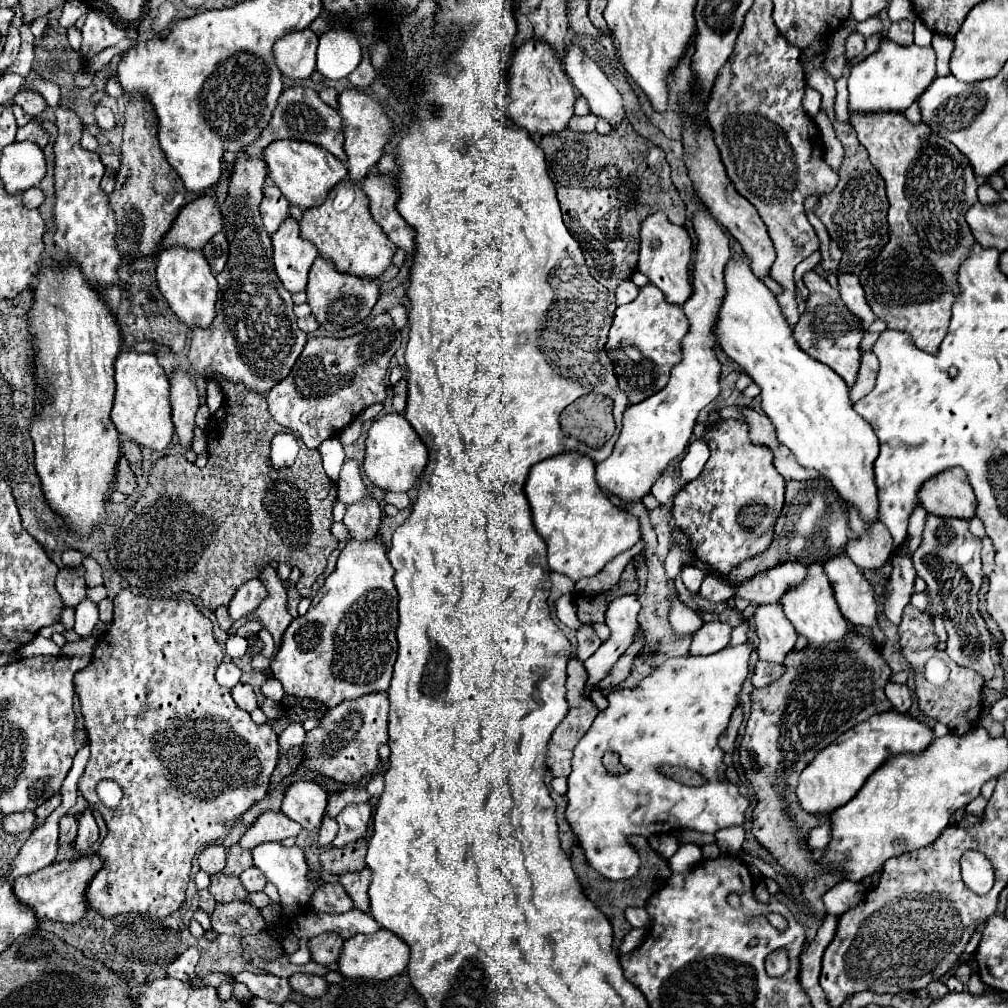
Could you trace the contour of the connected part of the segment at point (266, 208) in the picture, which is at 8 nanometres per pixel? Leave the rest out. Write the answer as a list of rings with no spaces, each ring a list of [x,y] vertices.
[[[267,185],[265,187],[265,197],[261,201],[261,217],[265,221],[265,229],[269,235],[277,231],[277,227],[291,217],[289,215],[289,201],[283,197],[277,185]]]

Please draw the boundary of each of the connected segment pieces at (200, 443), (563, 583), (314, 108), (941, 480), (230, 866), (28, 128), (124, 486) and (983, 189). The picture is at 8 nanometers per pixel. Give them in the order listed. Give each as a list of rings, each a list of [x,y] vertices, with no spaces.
[[[195,427],[193,429],[193,443],[191,443],[191,449],[197,453],[197,455],[205,455],[207,451],[207,443],[205,443],[205,431]]]
[[[551,572],[550,575],[552,586],[548,599],[549,607],[555,607],[555,601],[566,592],[572,592],[575,582],[559,573]]]
[[[293,85],[283,91],[283,97],[279,99],[279,105],[275,107],[275,111],[271,115],[271,121],[267,123],[267,127],[263,129],[259,139],[247,147],[247,153],[251,157],[259,157],[261,151],[277,139],[299,139],[299,141],[307,141],[307,143],[327,149],[329,153],[333,153],[337,159],[341,159],[345,163],[347,155],[343,153],[343,125],[341,123],[343,123],[343,119],[339,117],[339,111],[325,105],[319,99],[317,91]]]
[[[959,467],[945,469],[927,479],[919,489],[919,503],[929,515],[969,519],[975,515],[977,499],[967,481],[967,475]]]
[[[233,845],[227,853],[227,865],[223,869],[223,873],[229,873],[229,875],[239,875],[243,873],[245,869],[249,869],[253,865],[253,859],[251,859],[251,853],[247,853],[245,849],[241,849],[239,845]]]
[[[31,119],[27,125],[17,129],[17,141],[33,141],[43,149],[49,143],[49,133],[41,127],[37,119]]]
[[[119,457],[119,465],[117,465],[117,473],[115,473],[115,489],[125,495],[135,493],[135,489],[137,489],[137,479],[125,457]]]
[[[983,183],[983,185],[977,189],[977,193],[979,193],[979,201],[981,201],[981,203],[991,205],[991,203],[1001,201],[1001,199],[999,199],[999,193],[997,193],[991,185],[987,185],[987,183]]]

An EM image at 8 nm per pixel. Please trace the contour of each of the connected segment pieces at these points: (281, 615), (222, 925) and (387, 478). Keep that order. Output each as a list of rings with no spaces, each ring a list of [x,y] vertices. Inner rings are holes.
[[[261,565],[261,575],[259,579],[263,581],[267,595],[261,601],[261,605],[249,615],[234,622],[227,633],[231,636],[234,635],[236,630],[245,625],[249,619],[259,619],[265,629],[273,635],[276,651],[281,645],[281,637],[283,631],[289,627],[289,621],[293,619],[287,611],[287,589],[285,583],[277,577],[277,571],[271,565]]]
[[[232,902],[229,904],[216,904],[215,911],[211,915],[213,931],[217,935],[227,933],[227,935],[253,935],[261,929],[265,929],[265,919],[248,902]]]
[[[389,413],[373,421],[367,437],[363,469],[367,477],[385,491],[409,491],[427,465],[427,447],[403,413]]]

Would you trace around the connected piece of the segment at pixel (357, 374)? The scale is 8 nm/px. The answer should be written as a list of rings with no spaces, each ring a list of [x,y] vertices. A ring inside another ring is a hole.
[[[387,313],[377,315],[365,331],[347,339],[309,337],[291,373],[267,393],[271,417],[299,433],[309,449],[317,449],[325,439],[337,437],[363,409],[387,399],[389,387],[385,385],[385,373],[399,343],[401,331]]]

